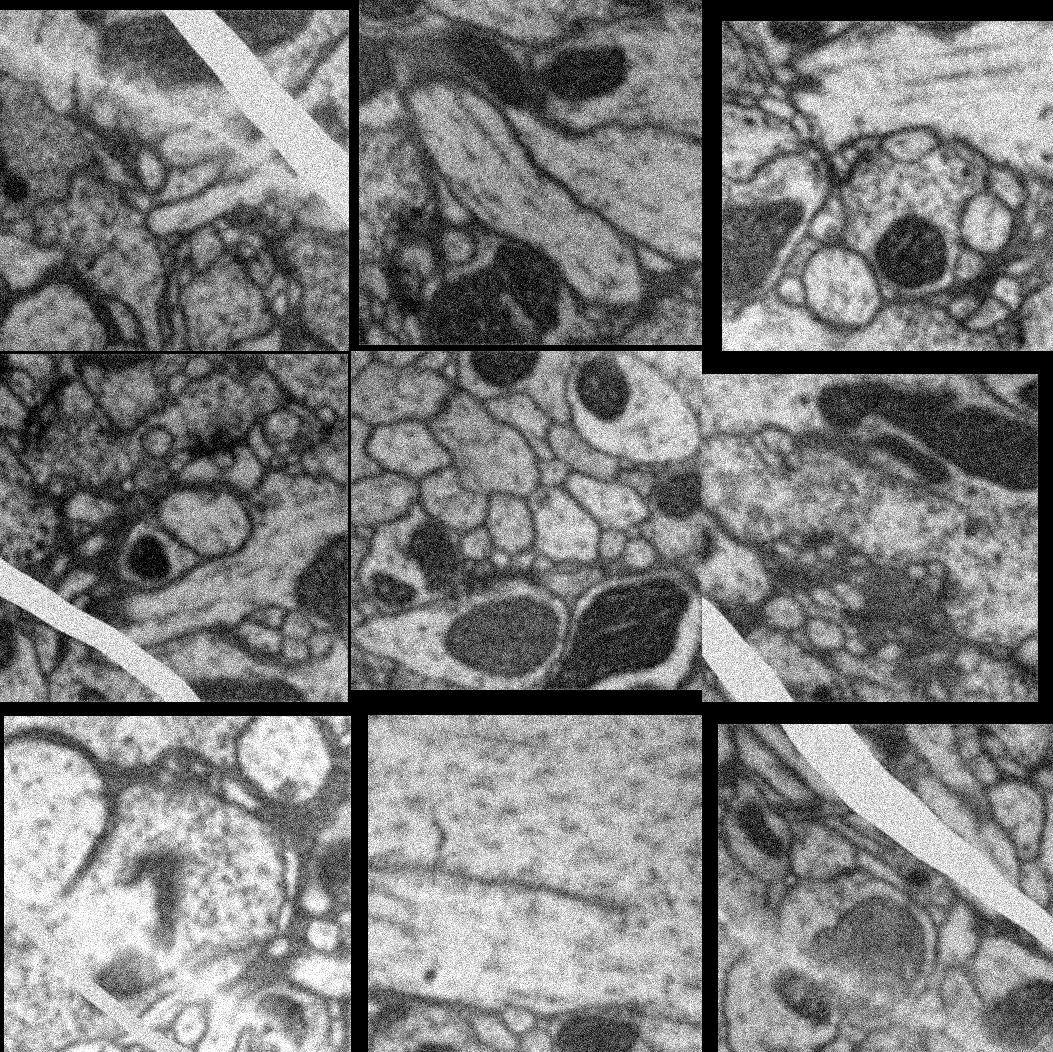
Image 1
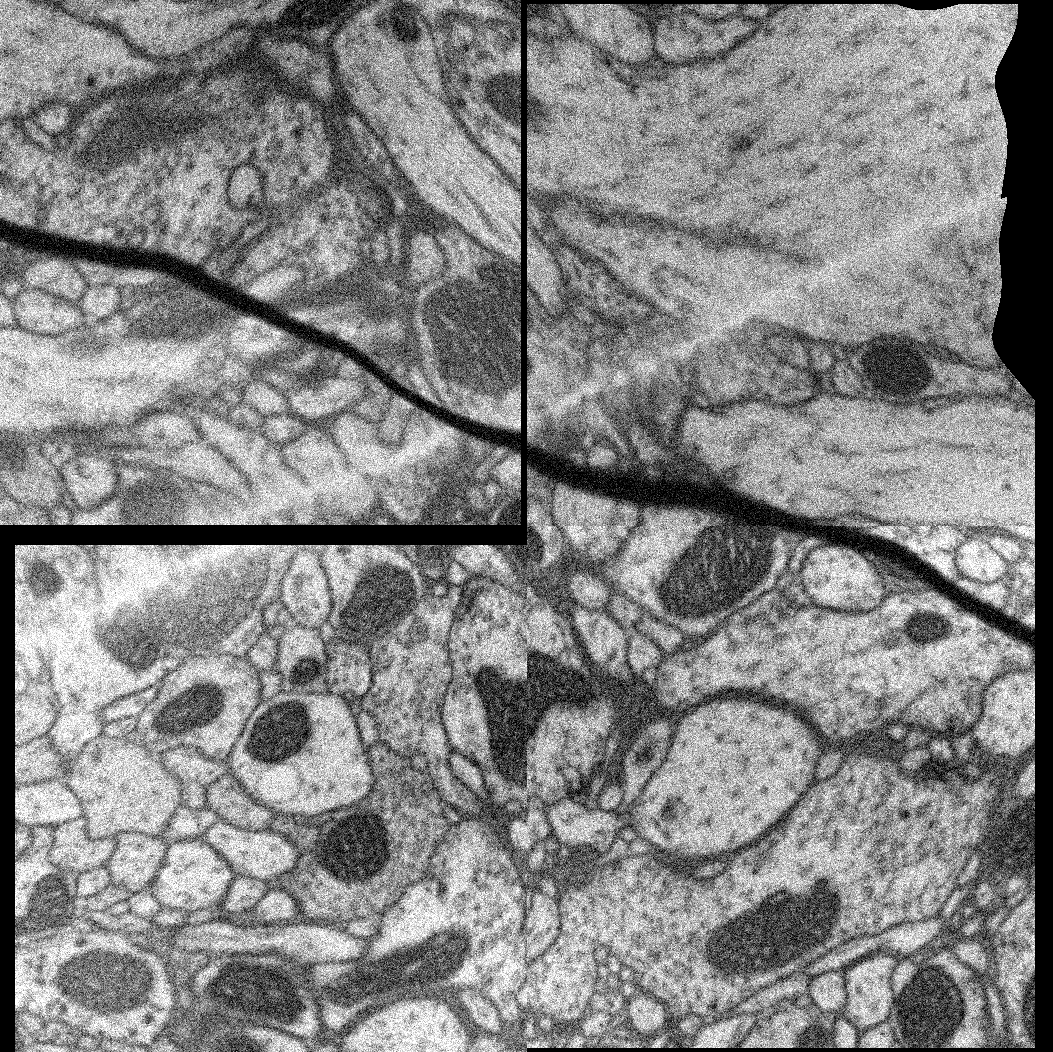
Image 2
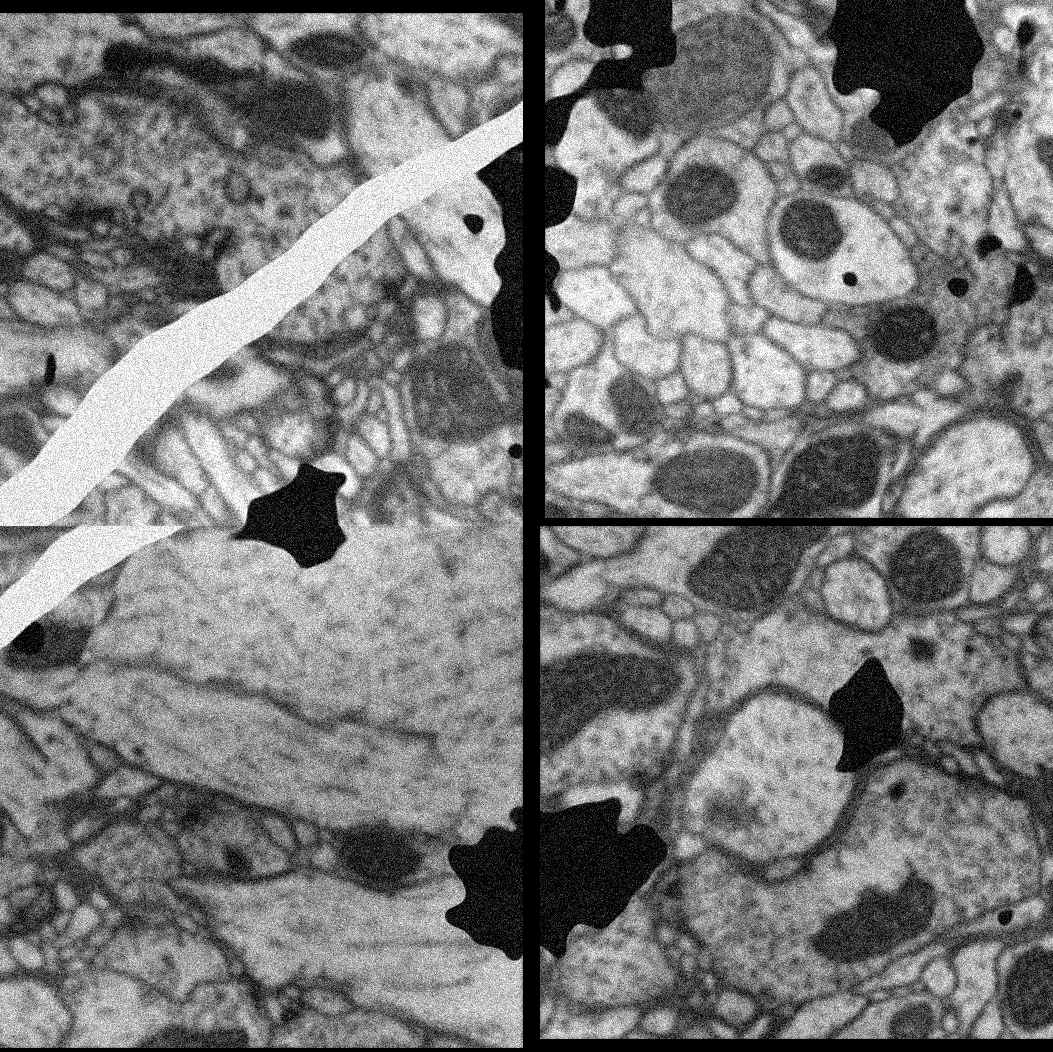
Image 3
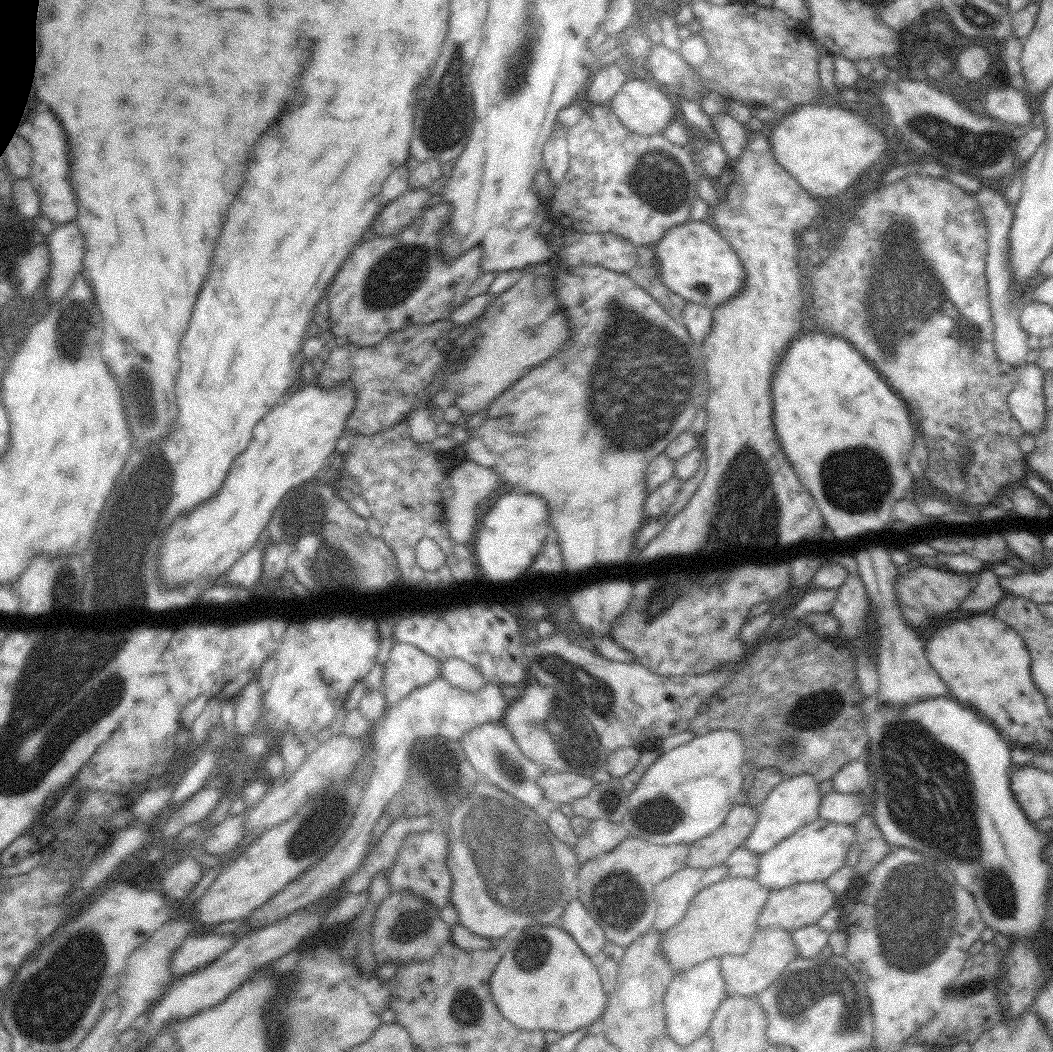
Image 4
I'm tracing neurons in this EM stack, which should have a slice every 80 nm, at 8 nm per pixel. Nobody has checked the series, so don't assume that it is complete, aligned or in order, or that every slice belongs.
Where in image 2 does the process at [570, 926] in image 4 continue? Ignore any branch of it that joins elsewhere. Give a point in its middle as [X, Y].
[137, 705]

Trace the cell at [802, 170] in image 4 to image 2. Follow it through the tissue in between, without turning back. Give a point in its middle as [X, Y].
[1019, 710]

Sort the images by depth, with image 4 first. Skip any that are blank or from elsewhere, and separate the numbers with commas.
4, 1, 3, 2

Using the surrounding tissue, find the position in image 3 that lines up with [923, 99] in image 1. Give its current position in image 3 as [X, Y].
[353, 957]

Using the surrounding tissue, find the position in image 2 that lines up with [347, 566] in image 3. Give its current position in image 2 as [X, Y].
[834, 70]

